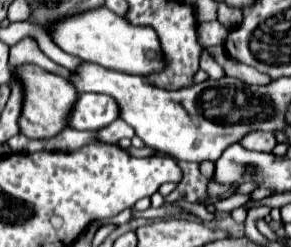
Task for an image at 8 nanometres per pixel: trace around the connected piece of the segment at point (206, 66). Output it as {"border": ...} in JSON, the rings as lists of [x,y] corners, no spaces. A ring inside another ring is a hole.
{"border":[[[205,52],[201,54],[201,70],[205,70],[209,74],[209,78],[221,78],[225,74],[223,68],[213,58],[207,58]]]}

